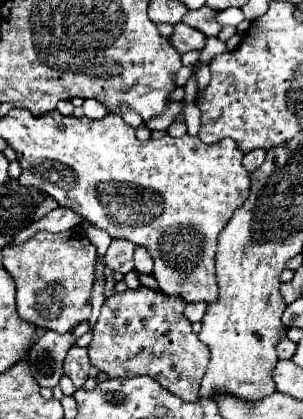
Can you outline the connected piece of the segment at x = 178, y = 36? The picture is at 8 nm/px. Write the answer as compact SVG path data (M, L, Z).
M183 22L175 24L173 28L175 30L173 30L169 42L179 54L185 54L185 52L195 50L195 48L201 50L205 46L205 34L201 30L195 30L195 28L191 28L191 26L183 24Z

